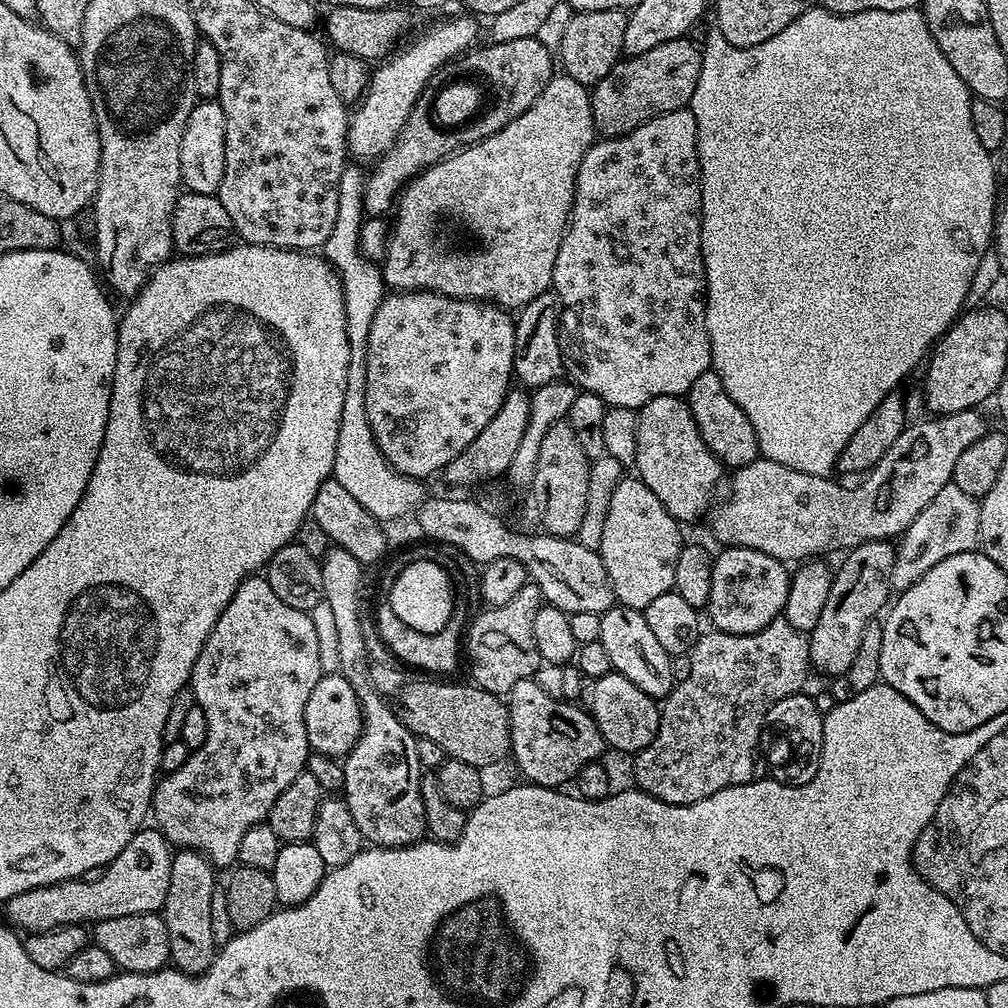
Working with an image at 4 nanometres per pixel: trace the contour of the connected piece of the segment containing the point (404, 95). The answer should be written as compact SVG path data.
M471 14L463 15L452 16L449 20L428 28L421 36L413 35L407 43L397 47L387 59L371 69L364 99L355 105L348 121L347 151L353 157L354 155L372 156L371 158L383 156L398 138L406 118L410 118L410 110L416 105L416 100L422 94L424 87L431 81L428 79L447 60L454 59L459 52L467 53L477 43L476 35L479 37L482 32L482 28L476 25L479 24L477 17Z

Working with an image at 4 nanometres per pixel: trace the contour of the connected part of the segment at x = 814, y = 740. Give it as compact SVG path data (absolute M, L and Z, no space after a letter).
M797 694L782 698L770 710L764 719L760 736L762 756L768 759L771 779L779 784L805 784L818 774L820 755L824 745L824 718L810 697Z

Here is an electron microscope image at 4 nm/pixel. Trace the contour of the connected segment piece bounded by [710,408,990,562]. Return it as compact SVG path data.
M967 408L961 412L933 415L928 418L932 420L924 420L921 424L909 423L904 432L898 434L894 446L890 446L890 450L886 450L880 461L861 479L864 481L853 488L843 488L828 476L802 474L802 470L790 470L790 466L782 466L782 462L758 458L731 473L728 497L721 504L719 501L710 512L712 536L720 546L748 547L783 562L824 558L829 555L827 552L843 553L871 540L891 541L903 534L910 522L930 506L934 494L938 494L942 486L952 483L958 454L989 431L990 424L984 421L982 413Z

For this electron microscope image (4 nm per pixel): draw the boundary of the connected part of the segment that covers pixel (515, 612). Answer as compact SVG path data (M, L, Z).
M529 582L522 586L522 590L518 590L515 598L506 602L506 606L485 607L484 612L478 613L477 616L475 613L466 632L466 664L472 667L471 679L476 687L484 688L487 692L507 694L518 682L531 680L537 675L535 672L542 668L542 661L538 654L538 646L534 646L534 618L541 606L540 587Z

